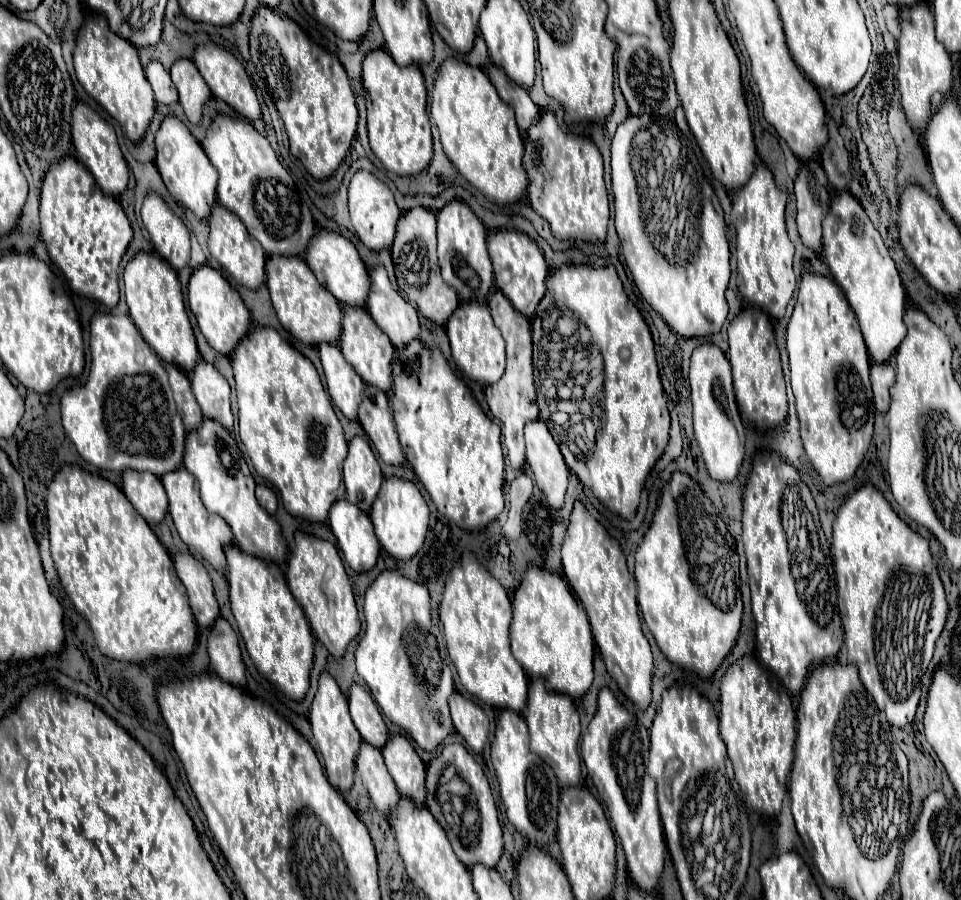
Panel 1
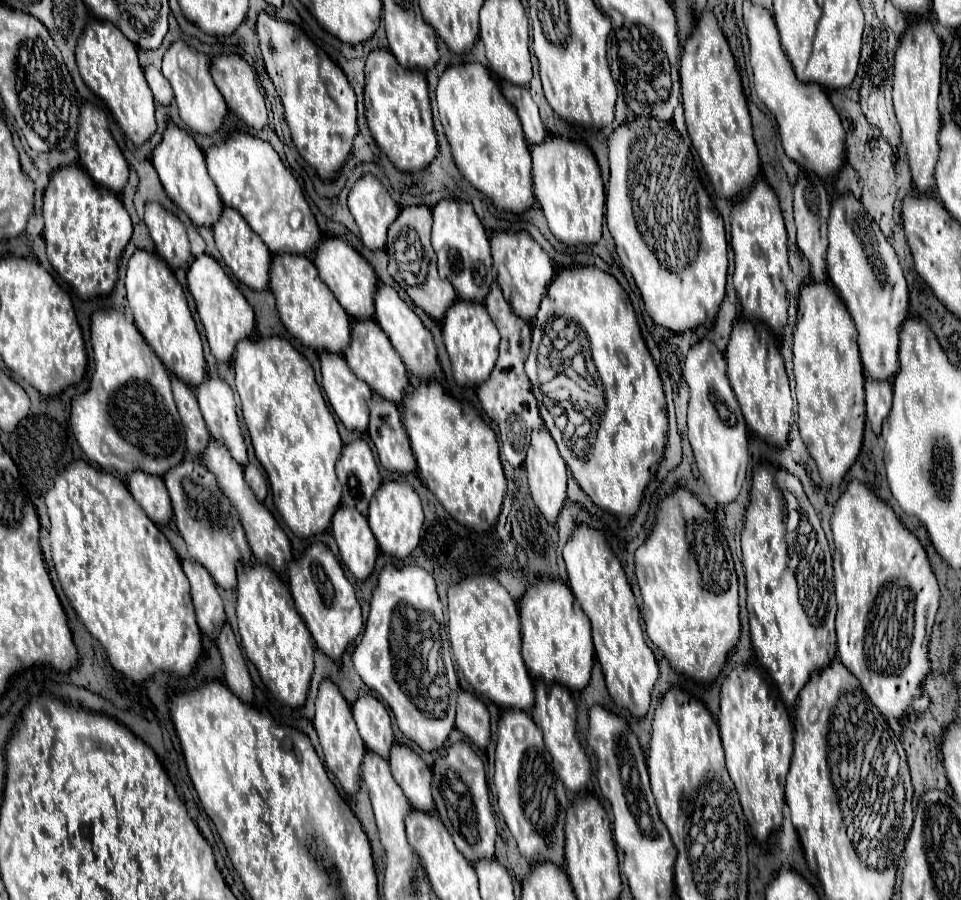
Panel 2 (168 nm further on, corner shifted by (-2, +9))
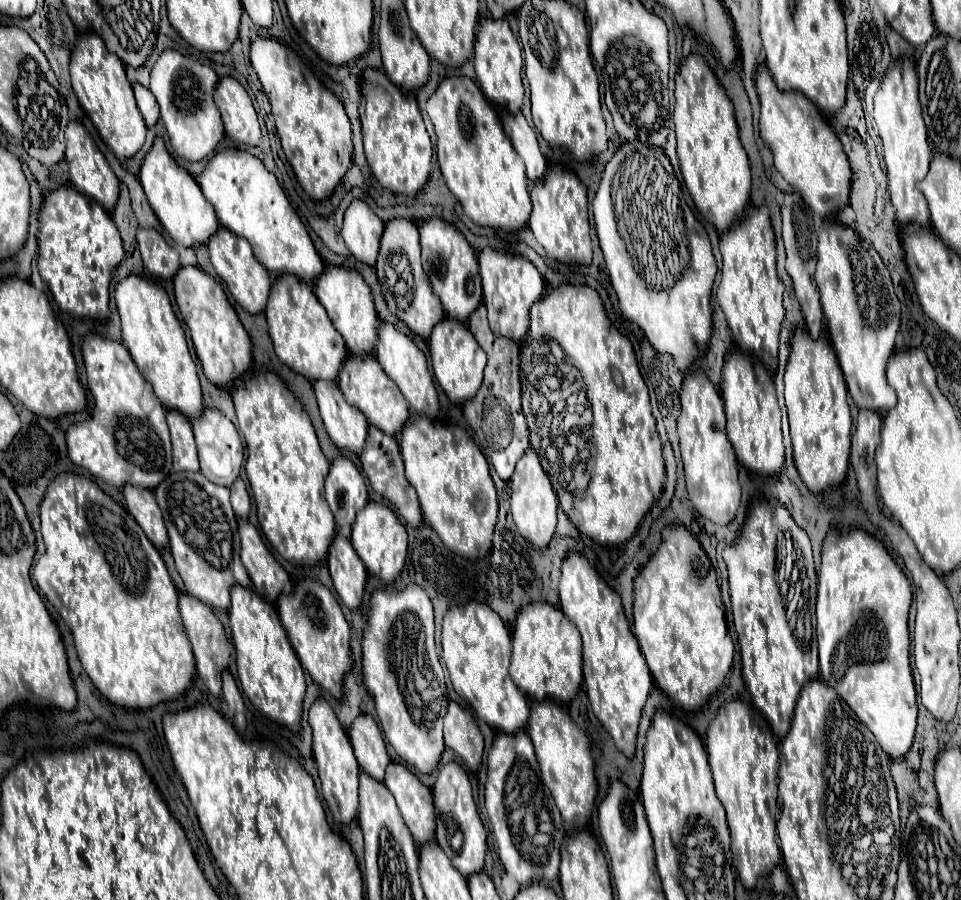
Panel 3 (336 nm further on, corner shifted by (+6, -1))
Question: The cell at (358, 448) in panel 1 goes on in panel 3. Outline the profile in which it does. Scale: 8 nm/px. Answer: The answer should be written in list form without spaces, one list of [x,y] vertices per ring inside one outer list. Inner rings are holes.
[[[337,457],[331,463],[331,471],[325,479],[325,497],[339,527],[351,525],[357,511],[369,501],[365,479],[349,457]]]

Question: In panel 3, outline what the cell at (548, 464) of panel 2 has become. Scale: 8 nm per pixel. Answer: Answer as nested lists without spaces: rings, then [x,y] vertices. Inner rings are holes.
[[[529,449],[519,459],[515,473],[511,477],[511,513],[521,535],[539,549],[547,547],[549,541],[553,539],[555,525],[557,525],[557,507],[559,507],[559,497],[551,487],[549,475],[543,471],[539,455],[533,449]]]

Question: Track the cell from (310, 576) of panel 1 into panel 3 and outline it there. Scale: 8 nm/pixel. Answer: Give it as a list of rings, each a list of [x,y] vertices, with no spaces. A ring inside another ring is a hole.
[[[301,579],[293,593],[283,593],[277,599],[277,607],[279,619],[303,669],[333,697],[341,697],[343,675],[351,669],[351,629],[333,593],[317,579]]]

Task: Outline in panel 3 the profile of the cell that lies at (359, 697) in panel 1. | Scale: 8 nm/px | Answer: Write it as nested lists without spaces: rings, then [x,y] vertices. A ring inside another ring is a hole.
[[[359,715],[349,729],[349,741],[353,745],[361,769],[369,773],[373,779],[383,781],[385,769],[391,763],[391,759],[387,755],[383,735],[373,717]]]

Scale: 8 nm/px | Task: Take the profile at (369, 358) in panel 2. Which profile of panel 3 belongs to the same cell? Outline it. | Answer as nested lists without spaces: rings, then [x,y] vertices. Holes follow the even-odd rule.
[[[349,355],[339,371],[339,387],[349,405],[361,409],[367,421],[371,425],[385,429],[385,433],[397,435],[405,425],[405,421],[409,419],[409,407],[403,393],[391,381],[391,377],[387,377],[387,373],[381,369],[379,361],[375,361],[373,355]]]

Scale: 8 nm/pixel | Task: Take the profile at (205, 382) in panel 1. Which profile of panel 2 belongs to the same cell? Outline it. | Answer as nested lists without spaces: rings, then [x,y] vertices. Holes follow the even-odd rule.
[[[209,375],[197,389],[195,389],[203,419],[207,423],[207,429],[211,437],[225,445],[231,453],[231,457],[239,465],[247,465],[247,447],[243,441],[243,431],[239,425],[235,399],[231,387],[219,379]]]

